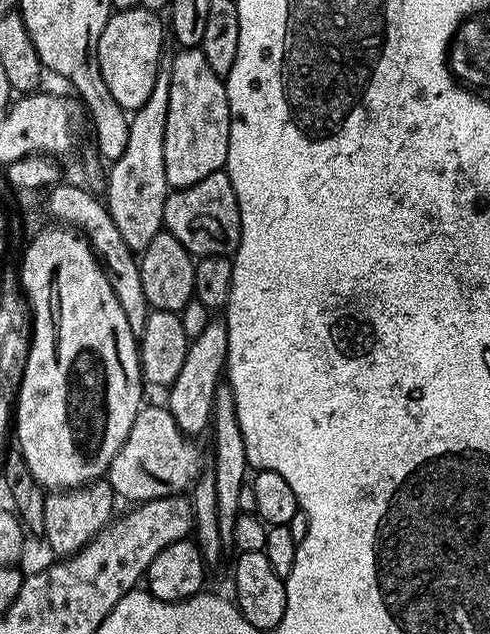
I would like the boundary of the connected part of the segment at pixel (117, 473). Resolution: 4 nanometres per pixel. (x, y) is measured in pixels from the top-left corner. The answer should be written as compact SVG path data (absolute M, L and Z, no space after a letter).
M146 404L139 411L137 422L131 423L131 431L127 439L123 439L123 447L119 447L115 459L111 459L107 485L120 500L122 497L125 501L133 501L129 503L140 503L184 494L192 490L194 481L202 472L201 453L196 443L185 437L167 410Z

